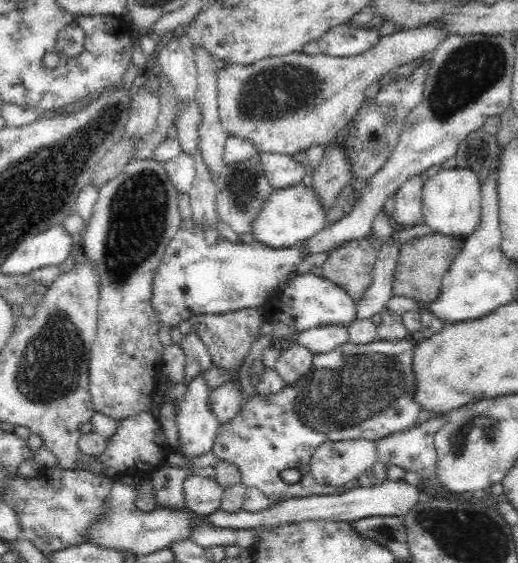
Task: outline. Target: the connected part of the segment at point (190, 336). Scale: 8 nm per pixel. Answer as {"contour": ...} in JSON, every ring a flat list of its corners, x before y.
{"contour":[[193,329,183,335,179,344,185,353,185,377,182,388,192,381,192,377,209,370,213,366,213,361,206,344]]}

